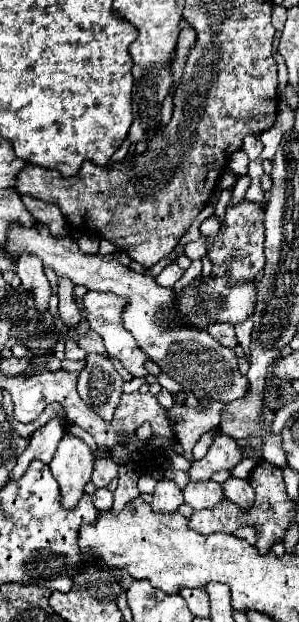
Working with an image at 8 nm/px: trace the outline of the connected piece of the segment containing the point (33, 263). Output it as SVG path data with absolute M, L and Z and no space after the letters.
M23 253L17 259L17 275L21 277L21 285L33 295L35 309L39 315L45 315L49 309L49 297L51 297L51 287L49 281L43 273L43 265L39 257Z

